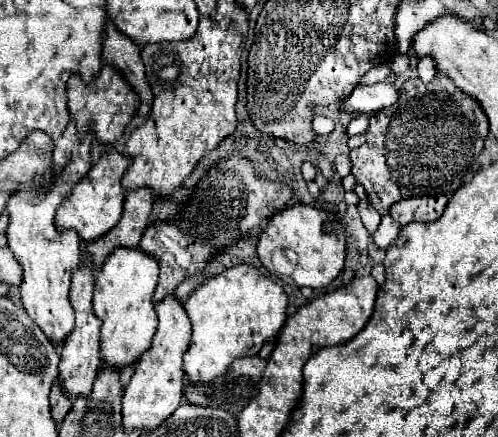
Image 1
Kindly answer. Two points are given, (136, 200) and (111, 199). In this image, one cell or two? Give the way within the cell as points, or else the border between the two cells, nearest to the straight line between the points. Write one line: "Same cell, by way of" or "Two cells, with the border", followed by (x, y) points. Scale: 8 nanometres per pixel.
Two cells, with the border (88, 243), (96, 240), (99, 236), (103, 236), (103, 234), (106, 234), (117, 225), (123, 213), (126, 191)

